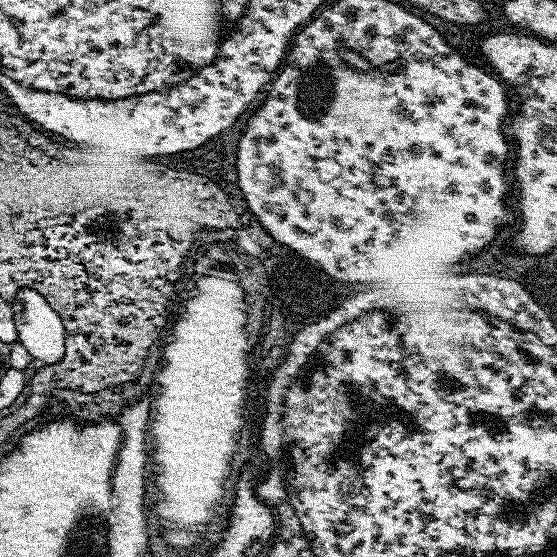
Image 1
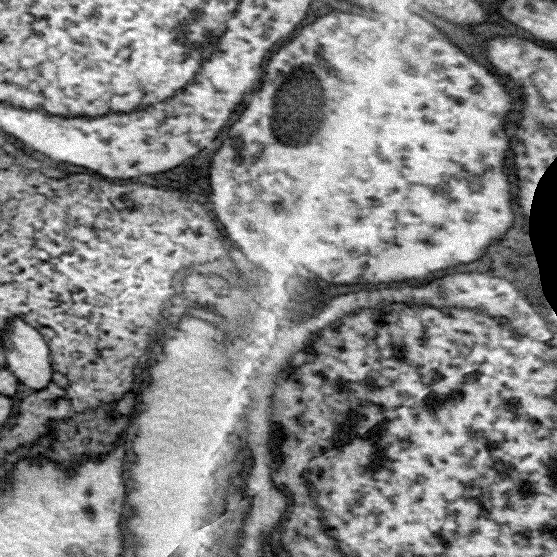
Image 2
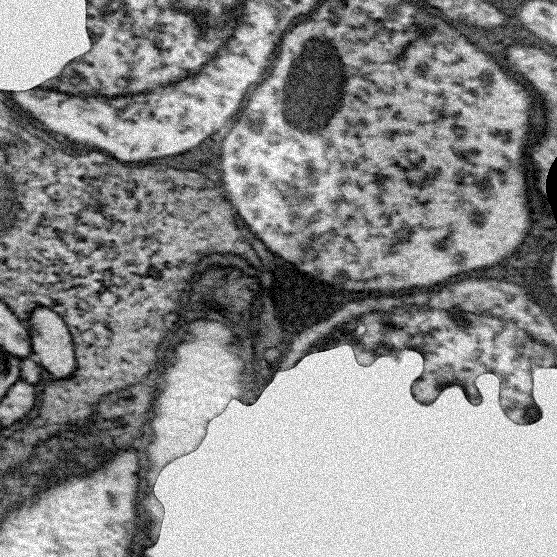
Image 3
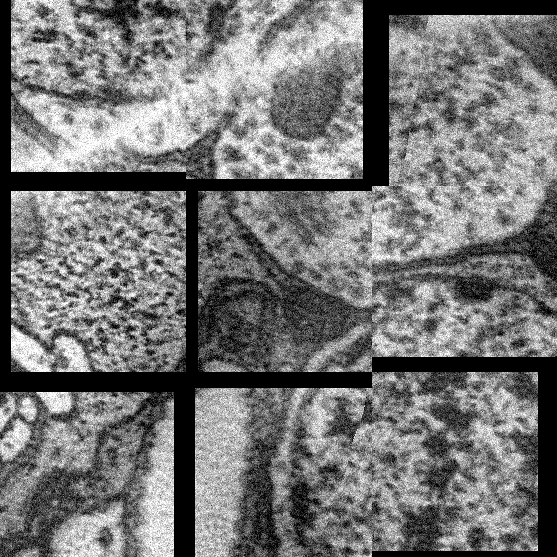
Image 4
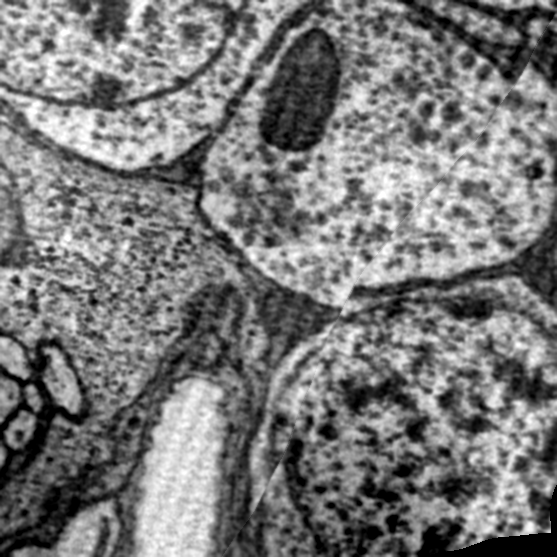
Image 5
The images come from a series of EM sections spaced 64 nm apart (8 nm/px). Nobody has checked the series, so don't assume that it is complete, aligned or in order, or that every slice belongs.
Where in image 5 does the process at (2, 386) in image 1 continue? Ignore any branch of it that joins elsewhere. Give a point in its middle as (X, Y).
(20, 430)

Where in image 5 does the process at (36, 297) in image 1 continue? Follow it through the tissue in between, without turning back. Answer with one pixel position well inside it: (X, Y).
(54, 372)

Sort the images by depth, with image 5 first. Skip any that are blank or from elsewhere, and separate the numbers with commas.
5, 4, 3, 2, 1

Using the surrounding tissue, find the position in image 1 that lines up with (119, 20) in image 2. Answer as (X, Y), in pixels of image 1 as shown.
(138, 1)

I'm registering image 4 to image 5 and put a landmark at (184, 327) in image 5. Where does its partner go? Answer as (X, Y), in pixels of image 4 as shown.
(208, 331)

